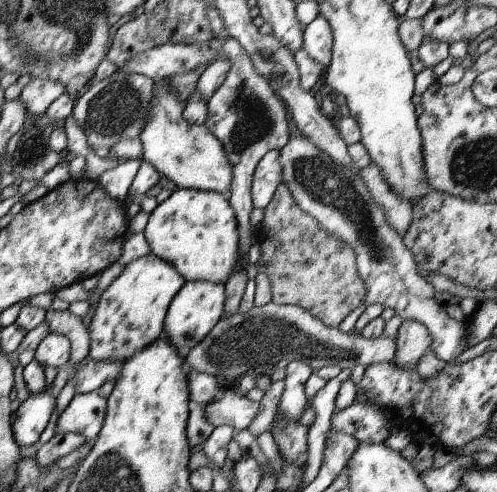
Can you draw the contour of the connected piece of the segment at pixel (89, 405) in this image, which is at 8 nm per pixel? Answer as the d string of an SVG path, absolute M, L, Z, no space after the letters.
M97 390L91 394L75 394L55 424L55 434L81 434L89 442L101 432L107 412L107 398Z

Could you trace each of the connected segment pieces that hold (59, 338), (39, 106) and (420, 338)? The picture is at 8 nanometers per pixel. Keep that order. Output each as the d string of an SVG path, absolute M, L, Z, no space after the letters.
M47 334L43 342L39 342L33 362L43 368L63 368L69 362L71 344L63 334Z
M33 78L19 94L21 102L25 104L25 110L37 118L41 118L45 114L45 110L49 108L49 104L53 100L57 100L61 94L65 92L65 86L61 82L53 82L53 80L41 80L41 78Z
M401 320L397 332L395 332L395 356L393 364L401 370L415 370L419 358L431 350L431 334L421 322L409 322Z

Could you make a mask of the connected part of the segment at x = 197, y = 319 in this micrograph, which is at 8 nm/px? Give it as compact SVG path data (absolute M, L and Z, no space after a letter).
M185 282L167 308L163 336L177 352L185 354L191 348L195 348L213 330L213 326L223 318L223 306L225 306L225 286L223 284Z

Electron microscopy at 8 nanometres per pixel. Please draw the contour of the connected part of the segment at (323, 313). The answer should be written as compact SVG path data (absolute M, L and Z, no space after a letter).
M283 182L277 186L271 202L263 208L257 244L261 248L261 258L255 264L255 272L267 274L273 304L301 306L325 326L337 328L343 318L363 302L367 288L355 266L357 252L303 212Z

